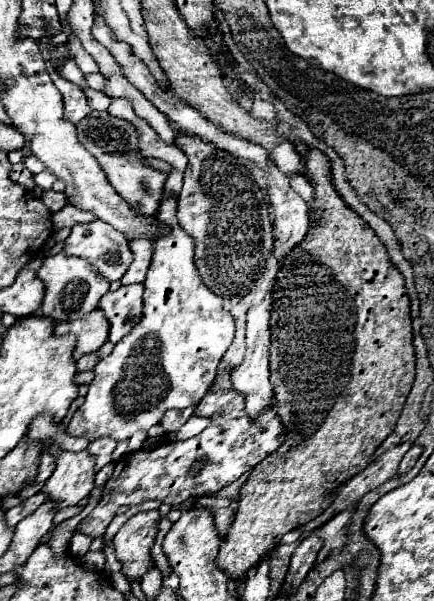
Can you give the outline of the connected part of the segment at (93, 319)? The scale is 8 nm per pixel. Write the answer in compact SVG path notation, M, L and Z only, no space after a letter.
M95 308L89 316L83 316L81 320L59 322L55 326L55 334L75 334L77 336L75 360L79 360L83 354L97 352L107 342L109 320L105 320L105 314L99 308Z

